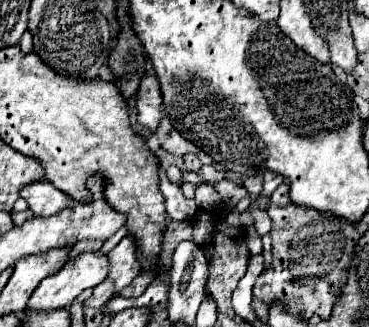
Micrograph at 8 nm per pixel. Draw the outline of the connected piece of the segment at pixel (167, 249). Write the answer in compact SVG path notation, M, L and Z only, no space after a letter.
M170 220L168 222L166 232L164 232L164 242L162 242L162 266L166 272L172 270L172 254L176 250L176 246L182 240L194 240L192 230L194 230L194 226L190 220L184 220L184 222Z

